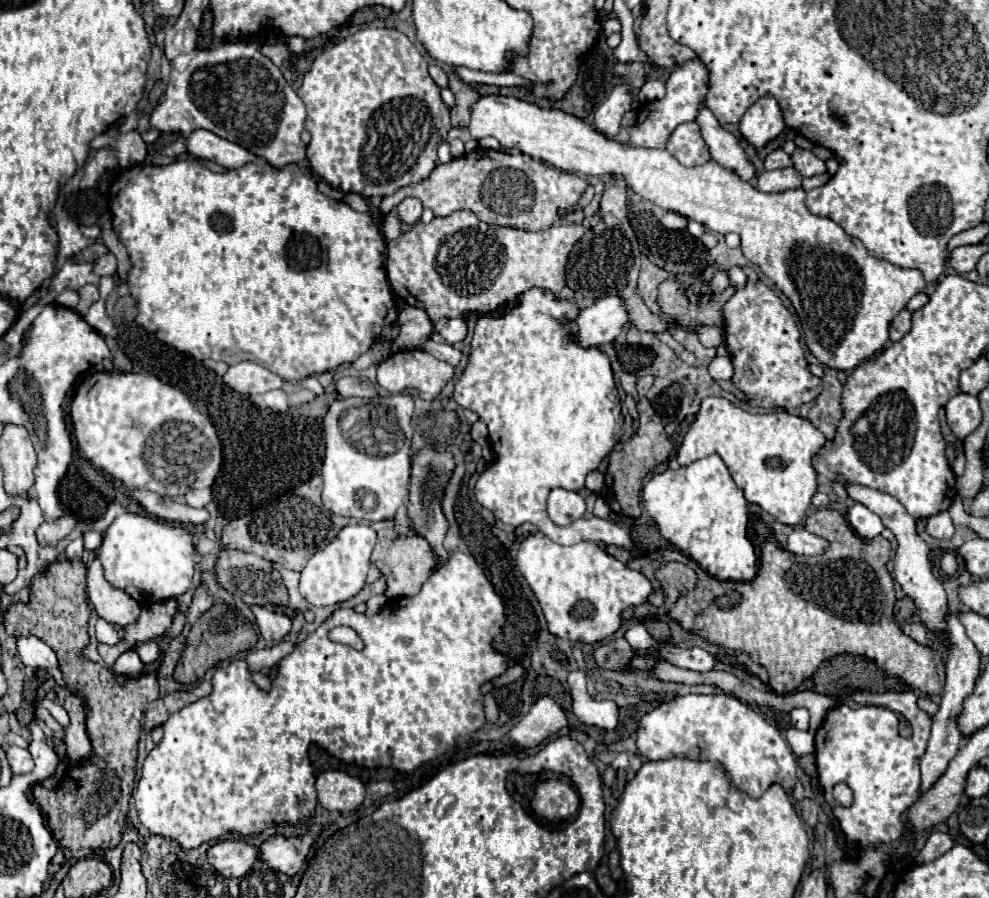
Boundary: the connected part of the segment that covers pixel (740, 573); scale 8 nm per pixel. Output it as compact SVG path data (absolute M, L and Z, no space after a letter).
M718 454L652 476L642 490L642 504L656 520L660 534L696 560L710 576L736 582L746 582L756 576L758 552L748 534L752 522L746 510L748 502L736 488Z

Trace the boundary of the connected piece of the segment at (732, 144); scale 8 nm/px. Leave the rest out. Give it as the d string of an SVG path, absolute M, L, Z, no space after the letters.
M706 104L700 106L696 124L700 126L700 134L706 146L710 148L712 160L736 172L742 180L750 180L754 176L754 166L750 164L750 158L744 154L738 140L718 124L718 120L714 118L714 114L708 110Z

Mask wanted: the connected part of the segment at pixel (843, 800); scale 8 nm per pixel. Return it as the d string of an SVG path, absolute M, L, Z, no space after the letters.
M844 783L837 784L833 790L834 798L838 804L848 807L852 804L853 793Z

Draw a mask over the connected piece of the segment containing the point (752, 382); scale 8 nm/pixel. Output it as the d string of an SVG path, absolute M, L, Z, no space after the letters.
M748 280L742 288L736 288L732 298L724 304L722 320L726 348L734 366L732 384L744 392L750 406L794 410L818 398L822 380L808 368L794 314L772 288L762 280Z

